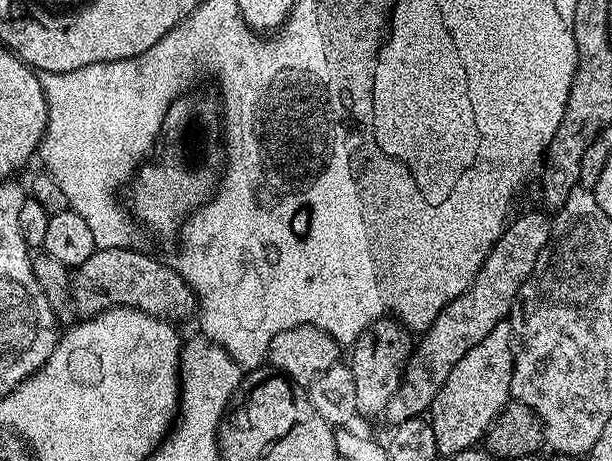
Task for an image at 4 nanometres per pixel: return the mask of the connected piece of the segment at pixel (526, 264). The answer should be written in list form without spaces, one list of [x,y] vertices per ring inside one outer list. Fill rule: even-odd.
[[[543,210],[540,211],[528,211],[520,216],[517,214],[509,222],[502,237],[498,237],[492,246],[492,252],[486,257],[482,269],[478,269],[478,277],[468,291],[450,301],[444,312],[419,336],[414,354],[404,369],[398,393],[390,397],[384,410],[384,415],[392,418],[393,424],[423,416],[431,408],[440,387],[446,385],[450,369],[454,369],[454,365],[458,365],[458,361],[462,361],[462,357],[466,357],[468,350],[478,345],[482,337],[509,318],[520,286],[530,277],[534,261],[538,261],[538,253],[542,253],[552,237],[552,219]]]

